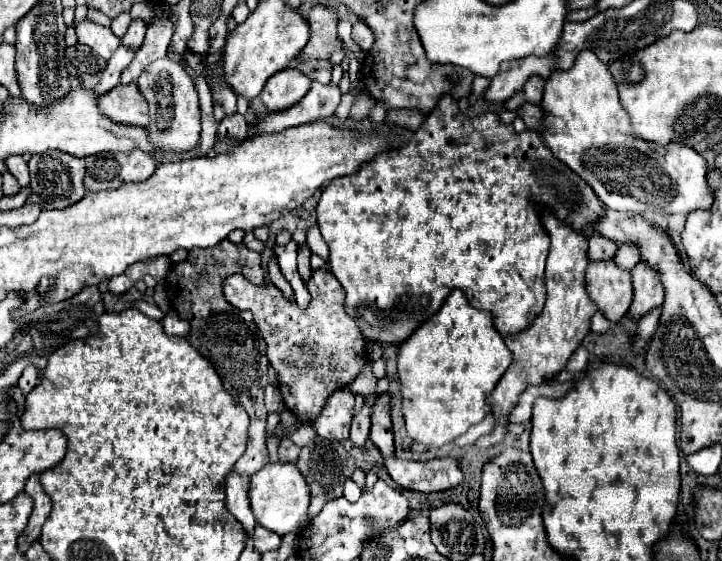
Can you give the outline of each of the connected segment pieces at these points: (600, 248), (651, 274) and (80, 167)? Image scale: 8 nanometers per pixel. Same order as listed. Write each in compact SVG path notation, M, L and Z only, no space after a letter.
M593 234L589 238L589 258L591 260L611 260L617 252L617 244L613 240L607 240L601 234Z
M639 262L633 270L633 304L629 308L629 314L633 318L641 318L645 312L657 308L663 304L663 294L665 294L665 288L661 284L661 274L647 266L647 262Z
M49 150L47 154L35 154L29 160L29 170L31 170L33 192L51 208L71 206L85 196L85 188L83 188L85 164L83 164L83 160L79 160L71 154L63 154L61 150Z

